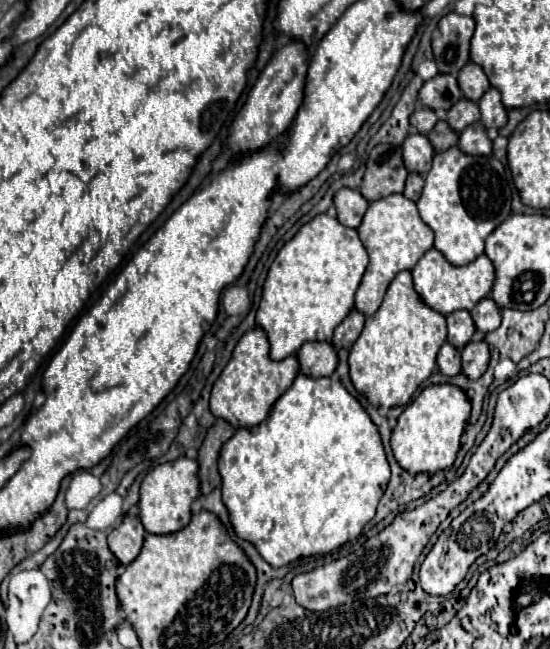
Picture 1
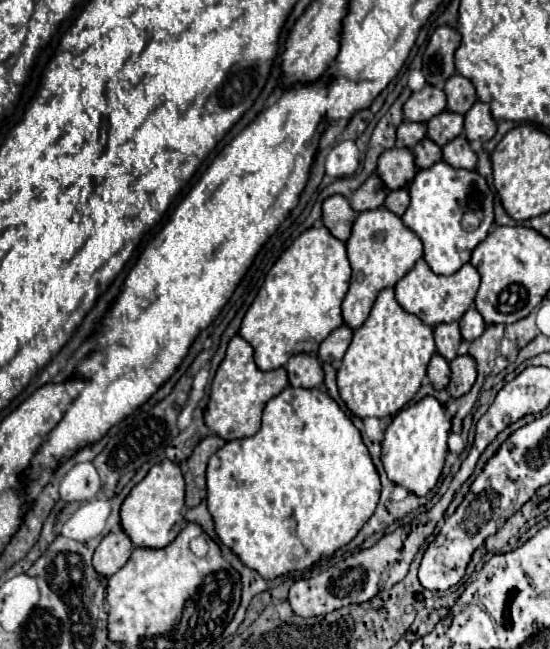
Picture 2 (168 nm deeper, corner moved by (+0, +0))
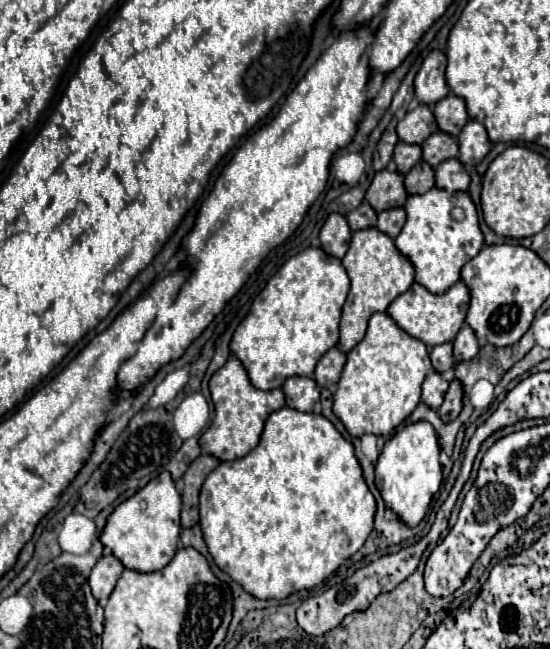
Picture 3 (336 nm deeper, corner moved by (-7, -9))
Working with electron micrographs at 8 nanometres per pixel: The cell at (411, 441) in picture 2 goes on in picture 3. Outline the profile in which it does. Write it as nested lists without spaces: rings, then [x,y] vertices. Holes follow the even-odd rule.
[[[427,421],[411,423],[397,431],[383,447],[375,463],[375,485],[385,505],[407,525],[415,527],[427,513],[431,497],[441,485],[441,463],[437,435]]]

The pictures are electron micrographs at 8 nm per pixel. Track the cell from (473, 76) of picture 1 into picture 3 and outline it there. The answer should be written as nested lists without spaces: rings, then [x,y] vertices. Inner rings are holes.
[[[449,93],[445,99],[437,101],[433,105],[433,113],[435,113],[435,121],[439,125],[439,131],[443,131],[451,137],[457,137],[461,133],[463,125],[469,121],[465,101],[453,93]]]

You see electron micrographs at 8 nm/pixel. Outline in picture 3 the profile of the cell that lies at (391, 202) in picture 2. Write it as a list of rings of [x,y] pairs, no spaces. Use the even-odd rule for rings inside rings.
[[[397,207],[397,209],[387,209],[387,211],[379,213],[375,227],[381,233],[385,233],[385,235],[395,239],[401,233],[403,225],[405,225],[405,211],[401,207]]]

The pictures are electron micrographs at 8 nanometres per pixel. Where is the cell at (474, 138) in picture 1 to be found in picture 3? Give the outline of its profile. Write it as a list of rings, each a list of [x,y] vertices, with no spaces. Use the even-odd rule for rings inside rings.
[[[447,159],[447,161],[443,161],[443,165],[435,167],[435,187],[447,189],[447,193],[467,191],[469,173],[457,159]]]

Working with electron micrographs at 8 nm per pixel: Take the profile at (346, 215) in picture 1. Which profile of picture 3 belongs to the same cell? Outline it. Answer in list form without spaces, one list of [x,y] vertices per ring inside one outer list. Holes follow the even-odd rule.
[[[331,213],[319,233],[321,249],[331,257],[341,259],[347,253],[349,239],[351,239],[351,229],[349,229],[345,217],[339,213]]]

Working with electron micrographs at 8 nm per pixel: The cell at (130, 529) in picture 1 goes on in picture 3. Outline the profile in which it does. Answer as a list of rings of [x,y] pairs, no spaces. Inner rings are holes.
[[[111,553],[103,555],[97,565],[93,567],[91,575],[89,575],[89,585],[91,585],[91,593],[97,599],[97,603],[103,607],[111,595],[111,591],[115,589],[117,579],[123,573],[123,565],[119,559],[115,559]]]

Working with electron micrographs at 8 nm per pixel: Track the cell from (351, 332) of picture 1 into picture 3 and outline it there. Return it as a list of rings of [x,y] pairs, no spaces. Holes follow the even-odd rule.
[[[337,347],[329,349],[317,363],[315,367],[315,383],[319,387],[327,387],[327,389],[333,389],[341,377],[341,371],[343,371],[343,365],[345,365],[345,353],[339,351]]]

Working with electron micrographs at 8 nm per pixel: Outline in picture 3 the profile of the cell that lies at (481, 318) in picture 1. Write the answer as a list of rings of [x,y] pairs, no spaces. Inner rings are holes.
[[[463,325],[463,329],[453,339],[453,359],[457,363],[469,361],[471,357],[475,357],[477,351],[479,351],[479,341],[477,341],[475,333],[471,331],[471,327]]]

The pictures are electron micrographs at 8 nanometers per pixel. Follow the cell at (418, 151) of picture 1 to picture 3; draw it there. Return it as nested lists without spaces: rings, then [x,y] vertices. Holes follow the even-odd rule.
[[[387,169],[375,175],[375,179],[371,181],[365,193],[365,203],[369,203],[377,213],[403,207],[405,201],[407,201],[407,193],[403,187],[403,177]]]

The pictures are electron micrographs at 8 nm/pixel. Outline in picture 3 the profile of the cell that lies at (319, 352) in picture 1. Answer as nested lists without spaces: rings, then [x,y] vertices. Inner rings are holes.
[[[289,377],[283,383],[283,393],[285,393],[285,403],[291,409],[299,409],[303,413],[313,413],[315,405],[319,401],[319,387],[315,379],[307,377]]]

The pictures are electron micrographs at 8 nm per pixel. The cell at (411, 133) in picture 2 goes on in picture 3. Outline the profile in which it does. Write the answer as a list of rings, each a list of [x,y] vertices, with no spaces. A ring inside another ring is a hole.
[[[399,141],[399,145],[395,145],[395,151],[393,151],[393,161],[397,165],[397,173],[405,175],[409,173],[411,167],[415,167],[421,161],[421,147]]]

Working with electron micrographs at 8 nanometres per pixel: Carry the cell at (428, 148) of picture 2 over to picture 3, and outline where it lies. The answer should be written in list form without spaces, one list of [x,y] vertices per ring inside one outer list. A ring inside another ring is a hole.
[[[421,161],[419,165],[415,165],[403,179],[403,185],[407,189],[409,195],[415,193],[427,193],[427,189],[431,189],[435,185],[435,177],[433,177],[433,169],[431,165],[427,165],[425,161]]]

